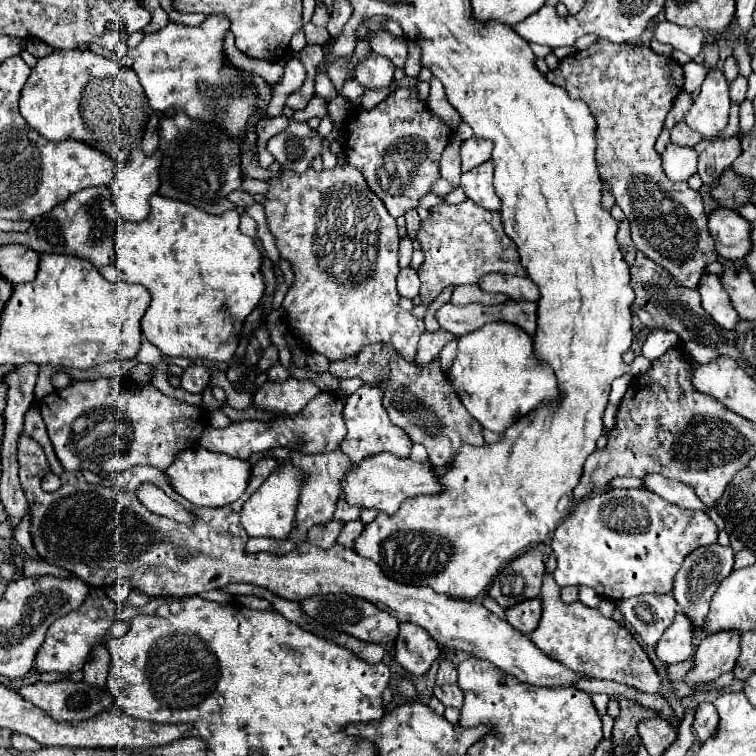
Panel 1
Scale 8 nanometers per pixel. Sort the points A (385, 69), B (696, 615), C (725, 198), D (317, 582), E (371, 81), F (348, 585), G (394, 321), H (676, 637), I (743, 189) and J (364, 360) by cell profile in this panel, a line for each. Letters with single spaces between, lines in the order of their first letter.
A E
B
C I
D F
G
H
J

